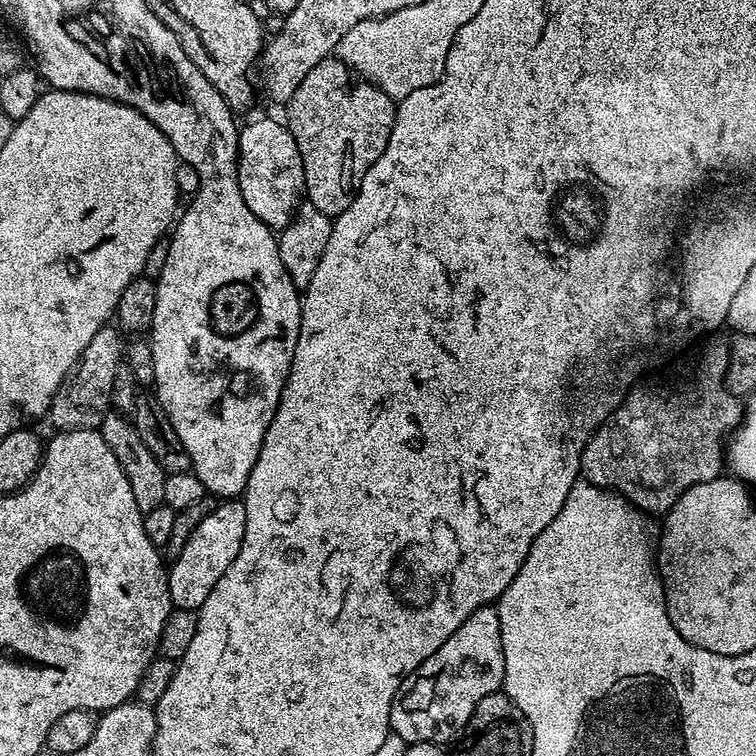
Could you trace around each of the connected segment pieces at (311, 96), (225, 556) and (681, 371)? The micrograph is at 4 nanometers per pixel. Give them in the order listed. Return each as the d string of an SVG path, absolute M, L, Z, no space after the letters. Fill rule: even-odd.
M339 58L318 62L318 66L314 66L306 78L302 78L298 90L294 90L294 94L286 101L286 123L298 146L298 154L302 154L307 203L318 206L322 214L333 218L346 211L360 191L366 170L378 162L382 150L386 150L386 142L390 142L390 130L396 121L396 105L397 101L387 96L381 88L363 78L357 78L352 69Z
M228 498L217 503L216 509L190 534L186 546L182 546L182 554L178 554L167 569L168 589L172 599L173 609L186 608L198 610L202 602L214 590L218 578L230 570L230 562L238 558L238 550L242 550L242 538L246 534L246 506L243 499Z
M716 340L706 345L701 352L693 356L681 355L633 384L624 395L624 401L588 439L580 459L583 479L599 488L610 488L621 496L629 497L645 514L666 514L674 502L678 502L678 498L690 490L690 486L698 486L698 482L710 482L721 475L726 468L726 441L742 423L741 397L728 388L729 351L727 343Z

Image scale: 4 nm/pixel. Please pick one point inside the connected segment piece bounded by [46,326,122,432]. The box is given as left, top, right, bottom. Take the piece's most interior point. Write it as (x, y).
(81, 401)

